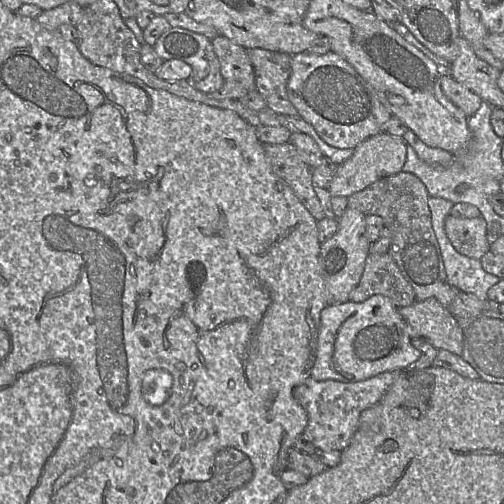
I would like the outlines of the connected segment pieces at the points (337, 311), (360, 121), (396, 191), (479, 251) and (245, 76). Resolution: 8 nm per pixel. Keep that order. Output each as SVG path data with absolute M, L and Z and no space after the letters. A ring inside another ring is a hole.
M377 294L360 303L349 300L328 304L321 311L316 356L310 375L317 381L357 382L383 372L410 369L420 356L398 308L389 298Z
M332 51L324 55L302 52L291 59L288 98L325 143L338 149L355 149L369 137L385 132L393 115L379 101L375 89L342 56Z
M401 171L349 196L348 207L357 209L366 216L377 215L383 219L385 227L390 228L393 236L388 253L414 289L416 299L423 301L434 298L448 308L460 290L448 281L441 250L432 227L429 198L426 186L417 176Z
M449 215L445 220L444 228L453 247L464 256L481 260L490 250L486 221L482 216L458 218Z
M221 35L211 42L215 55L219 59L224 81L236 81L248 92L256 90L254 68L247 55L247 50Z

